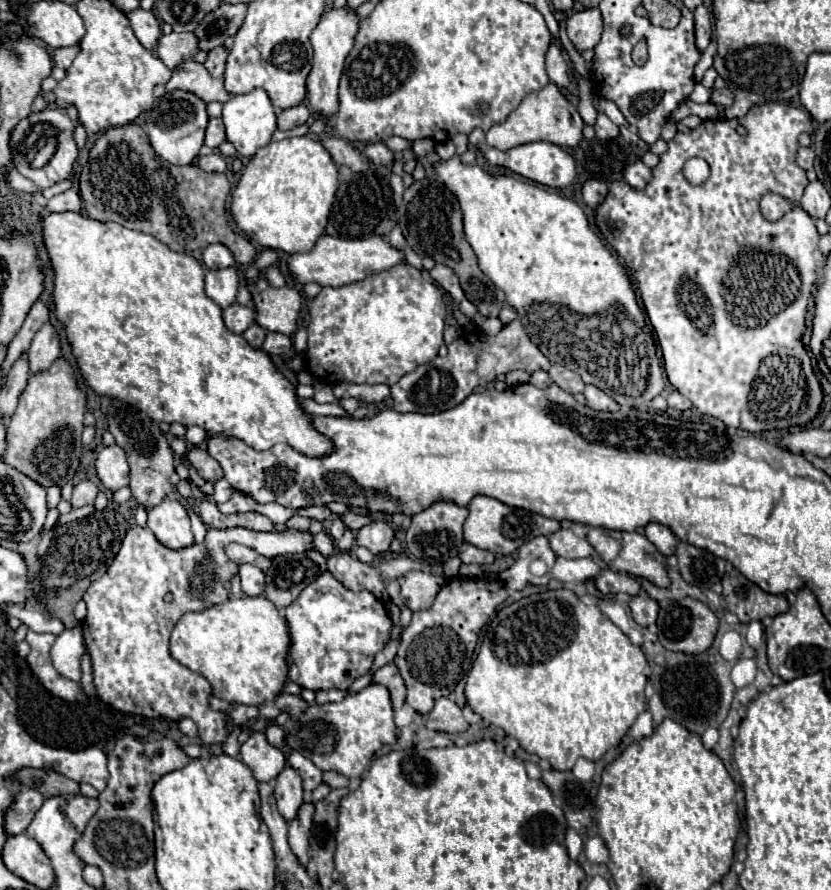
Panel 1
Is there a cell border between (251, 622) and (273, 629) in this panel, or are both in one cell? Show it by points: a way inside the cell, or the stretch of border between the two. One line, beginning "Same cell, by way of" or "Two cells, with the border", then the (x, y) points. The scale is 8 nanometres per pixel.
Same cell, by way of (262, 623)

